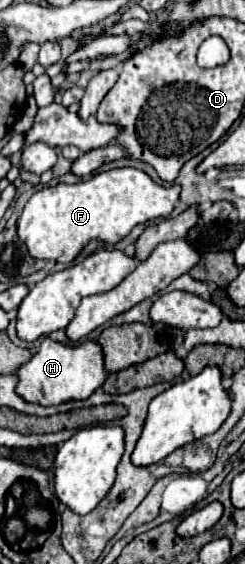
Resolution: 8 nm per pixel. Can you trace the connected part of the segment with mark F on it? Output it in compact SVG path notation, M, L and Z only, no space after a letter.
M122 167L122 169L112 169L104 173L92 175L88 181L80 181L76 185L66 185L60 183L56 187L44 187L36 191L30 201L26 203L22 215L18 217L18 237L24 241L28 247L28 253L34 259L52 259L58 263L70 263L82 247L90 239L100 239L104 243L116 243L122 237L126 237L138 223L148 223L154 219L166 219L170 217L176 201L180 195L180 187L162 187L154 183L144 171L134 169L134 167Z

